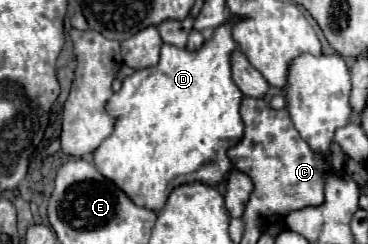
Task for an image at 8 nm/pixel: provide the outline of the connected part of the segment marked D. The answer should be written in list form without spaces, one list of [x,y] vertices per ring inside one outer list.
[[[228,20],[226,24],[218,26],[210,40],[206,40],[196,52],[164,44],[160,62],[154,68],[136,70],[132,76],[128,76],[122,82],[122,88],[112,94],[110,104],[106,104],[116,122],[114,132],[94,150],[94,166],[102,176],[114,182],[116,188],[126,192],[134,204],[158,212],[176,186],[186,182],[216,186],[234,168],[226,156],[226,150],[236,146],[244,134],[244,122],[240,116],[242,92],[234,84],[230,72],[230,54],[236,50],[236,42],[232,38],[234,22],[236,20]]]

